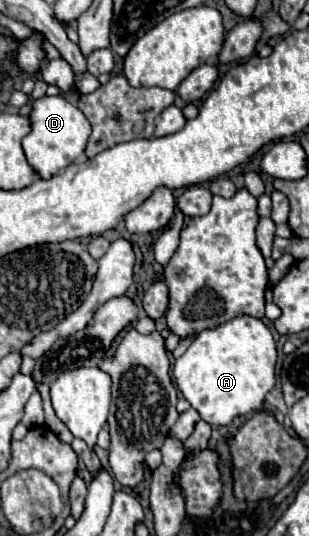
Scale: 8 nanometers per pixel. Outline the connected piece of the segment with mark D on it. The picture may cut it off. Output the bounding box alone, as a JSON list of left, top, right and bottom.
[23,96,91,178]

